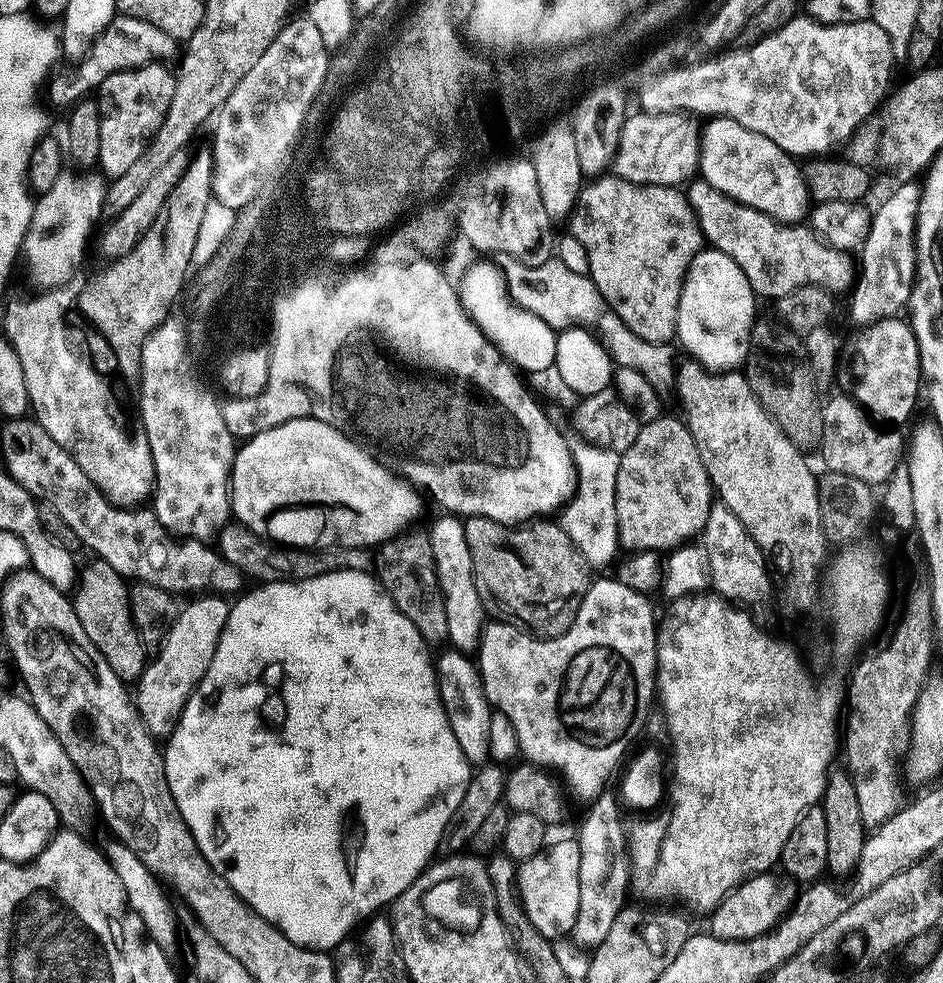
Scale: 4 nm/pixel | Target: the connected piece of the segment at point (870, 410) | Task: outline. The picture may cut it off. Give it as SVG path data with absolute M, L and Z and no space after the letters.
M891 318L875 320L861 327L856 336L856 392L854 399L869 417L877 421L889 420L889 425L904 426L916 408L916 399L922 396L922 373L920 371L920 351L916 345L916 335L907 319Z

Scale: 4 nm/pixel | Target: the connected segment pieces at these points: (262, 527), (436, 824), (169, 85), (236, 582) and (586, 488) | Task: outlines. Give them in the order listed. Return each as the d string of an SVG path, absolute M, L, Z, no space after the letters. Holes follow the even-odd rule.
M288 420L270 430L262 430L257 436L245 439L232 459L231 515L250 531L280 546L317 550L333 546L379 546L415 525L412 523L420 516L421 493L391 467L383 468L371 454L363 443L357 442L349 433L339 432L321 420Z
M342 570L341 572L327 572L321 576L306 578L305 580L264 582L256 586L253 592L246 592L239 597L241 600L237 604L233 603L229 607L228 621L218 638L218 646L214 650L214 662L210 662L210 670L204 675L200 685L190 694L190 698L180 715L180 720L176 723L176 729L172 731L171 736L167 737L166 743L163 745L166 782L170 782L170 794L174 794L174 802L178 806L180 817L186 822L194 842L198 842L198 850L202 850L206 862L210 862L212 869L218 874L222 874L222 878L226 878L228 885L256 913L270 921L279 932L286 934L286 938L290 938L290 942L294 942L303 948L332 950L335 949L337 944L341 944L343 940L348 939L357 925L367 921L373 914L379 913L383 904L385 907L398 899L419 878L421 872L433 863L434 857L445 838L445 833L452 823L452 816L458 809L458 804L462 801L462 796L472 780L474 768L473 765L468 763L466 754L462 754L462 746L458 746L458 738L454 738L454 730L450 730L450 722L446 718L444 704L440 701L440 685L436 682L434 656L428 653L431 652L429 644L424 641L422 634L418 634L418 626L414 626L414 622L410 622L410 618L406 618L406 614L402 614L402 610L398 610L398 606L389 598L387 591L381 588L380 581L375 575L359 572L358 570Z
M153 62L141 68L131 68L110 74L100 83L98 103L100 106L100 159L98 168L105 177L115 178L123 174L133 162L147 150L149 142L155 136L166 118L166 110L170 106L170 98L174 98L175 75L167 72L165 65Z
M164 528L156 538L152 538L146 546L146 556L150 566L154 568L156 576L154 578L145 578L143 583L152 584L155 588L160 588L164 592L173 594L181 594L180 592L195 593L199 590L204 590L208 583L212 580L211 588L218 594L229 594L228 592L239 593L240 580L242 581L242 574L230 562L226 562L224 557L219 555L215 547L209 546L207 543L199 540L185 539L183 543L179 539L173 537L171 532L167 532ZM160 544L164 546L166 558L160 562Z
M587 442L577 445L571 447L576 466L576 494L561 511L560 525L583 554L589 569L596 571L606 567L619 549L616 488L620 455L609 448L595 447Z

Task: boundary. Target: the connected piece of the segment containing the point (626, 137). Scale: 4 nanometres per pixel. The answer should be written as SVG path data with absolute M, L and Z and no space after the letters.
M637 111L637 116L629 115L620 131L620 145L614 161L615 175L635 184L662 184L680 186L691 181L700 167L701 125L691 115L681 111L670 113L648 113Z

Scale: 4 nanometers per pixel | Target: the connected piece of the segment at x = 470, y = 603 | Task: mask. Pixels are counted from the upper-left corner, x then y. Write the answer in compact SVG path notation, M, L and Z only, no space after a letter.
M451 514L441 515L441 520L436 520L432 528L427 529L428 541L434 550L434 566L438 574L440 589L446 602L446 630L448 631L448 644L457 652L472 654L480 647L480 635L486 627L484 620L485 597L480 591L474 578L474 562L470 558L470 546L466 546L466 530L464 529L464 520L461 517Z

